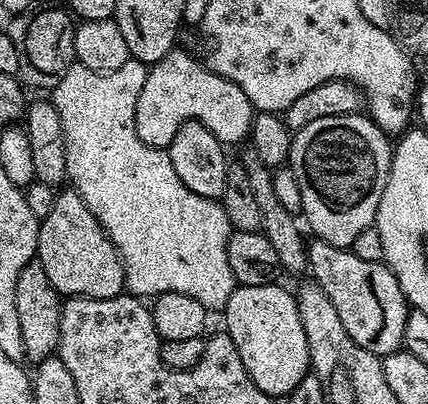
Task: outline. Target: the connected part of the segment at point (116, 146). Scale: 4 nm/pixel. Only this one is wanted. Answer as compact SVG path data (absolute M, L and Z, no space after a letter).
M131 59L107 73L75 62L57 77L52 102L60 114L60 126L64 126L66 174L88 210L101 224L110 224L107 235L118 232L118 240L142 240L142 298L153 298L162 292L188 294L188 298L196 298L211 313L221 313L236 287L232 266L228 266L228 238L232 229L218 200L190 192L180 182L169 151L140 142L134 115L147 69L147 65Z

